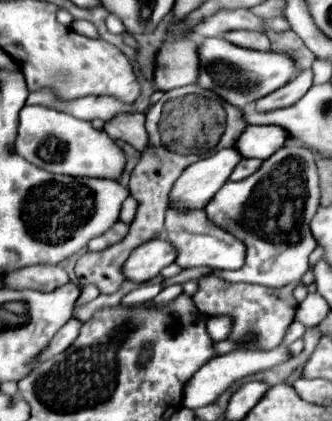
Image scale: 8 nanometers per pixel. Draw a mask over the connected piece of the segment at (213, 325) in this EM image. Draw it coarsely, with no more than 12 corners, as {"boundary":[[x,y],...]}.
{"boundary":[[210,318],[208,336],[214,342],[228,338],[232,322]]}

